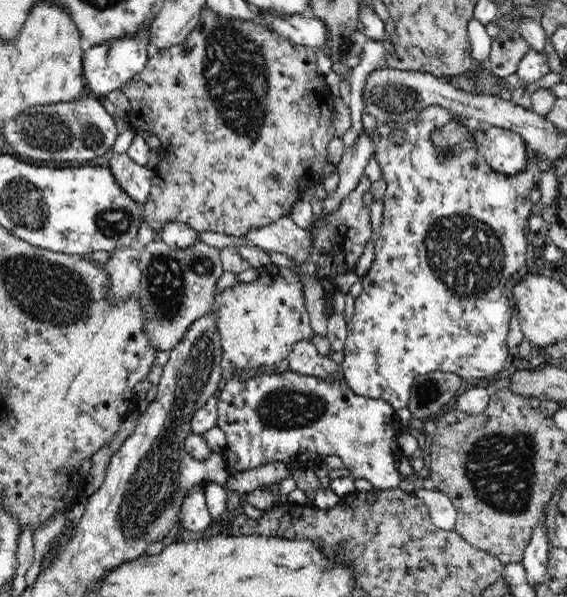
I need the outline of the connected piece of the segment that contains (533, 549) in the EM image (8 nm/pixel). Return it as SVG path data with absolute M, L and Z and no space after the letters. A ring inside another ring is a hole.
M545 526L535 527L533 538L531 538L529 548L525 550L521 562L529 579L540 580L545 577L547 556L549 556L550 550L547 528Z

